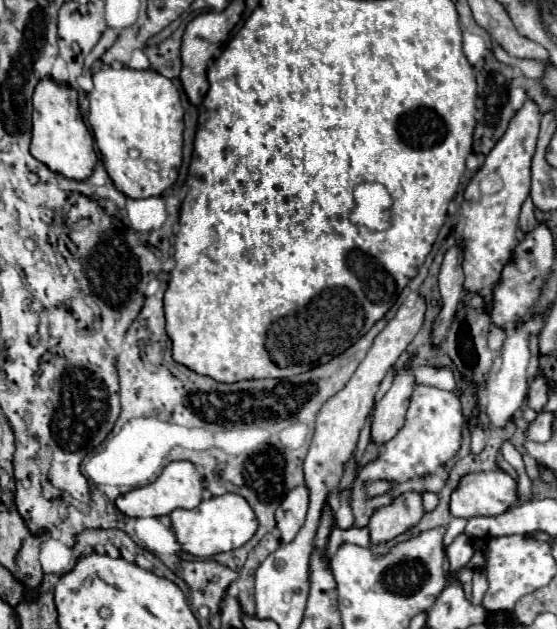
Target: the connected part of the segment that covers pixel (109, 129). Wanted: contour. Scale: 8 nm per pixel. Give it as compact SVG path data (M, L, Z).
M101 68L93 74L93 84L93 92L87 96L91 102L89 124L109 178L129 198L161 196L175 184L182 165L183 106L177 88L159 72L131 68Z

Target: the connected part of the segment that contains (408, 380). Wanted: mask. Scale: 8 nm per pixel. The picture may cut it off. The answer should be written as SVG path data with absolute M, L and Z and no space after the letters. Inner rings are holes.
M405 366L395 374L391 388L381 398L381 402L375 406L371 438L379 446L391 440L403 426L405 412L409 408L409 400L413 394L413 386L415 386L415 378L411 374L411 368Z

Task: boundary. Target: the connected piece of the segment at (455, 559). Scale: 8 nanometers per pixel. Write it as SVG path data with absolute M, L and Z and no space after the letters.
M461 534L461 536L447 548L447 556L449 556L449 564L451 564L451 570L449 570L449 572L461 570L461 568L471 560L473 552L475 552L475 550L473 550L471 540L469 540L465 534Z

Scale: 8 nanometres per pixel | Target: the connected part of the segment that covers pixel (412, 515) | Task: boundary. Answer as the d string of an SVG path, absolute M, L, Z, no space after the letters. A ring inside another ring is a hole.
M409 492L401 496L401 500L393 500L389 508L379 508L369 522L371 544L383 544L407 530L415 528L423 516L421 496Z

